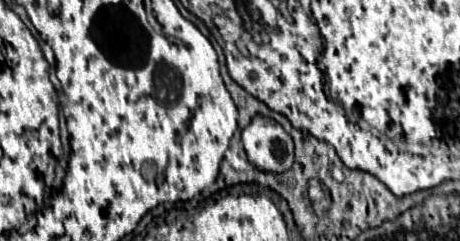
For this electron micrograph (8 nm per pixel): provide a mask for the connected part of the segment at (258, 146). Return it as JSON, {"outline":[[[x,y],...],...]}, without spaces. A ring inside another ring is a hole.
{"outline":[[[254,117],[242,131],[248,161],[266,173],[284,173],[294,163],[292,137],[270,117]]]}

